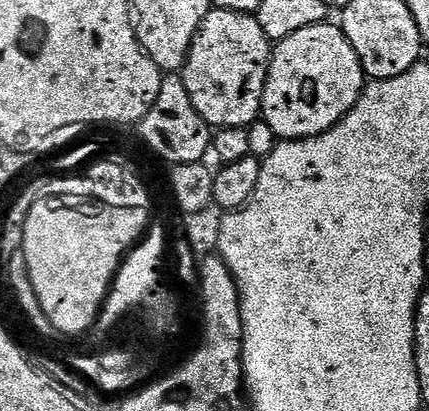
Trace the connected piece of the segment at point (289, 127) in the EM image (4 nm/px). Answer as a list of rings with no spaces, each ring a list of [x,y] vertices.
[[[324,23],[305,27],[274,46],[271,65],[267,69],[267,82],[263,92],[262,120],[273,127],[276,138],[299,141],[303,137],[316,137],[329,131],[345,116],[363,94],[365,74],[357,51],[349,43],[338,24]]]

